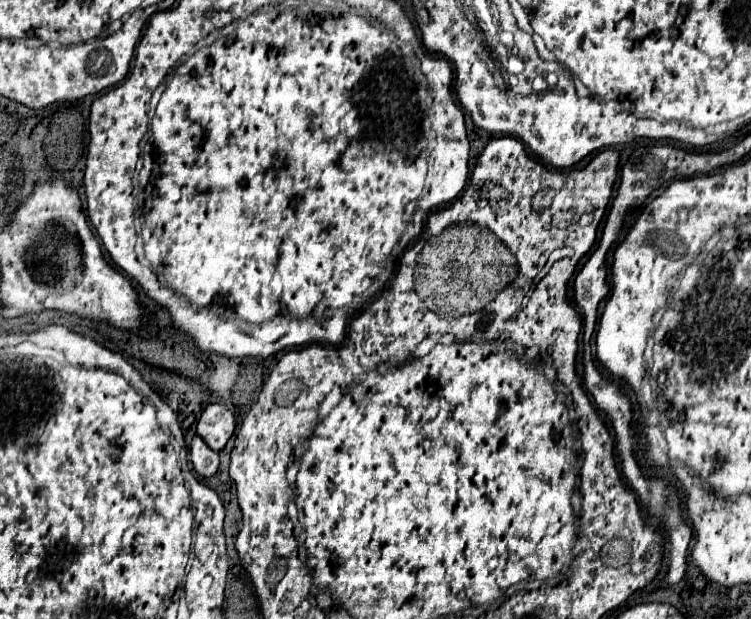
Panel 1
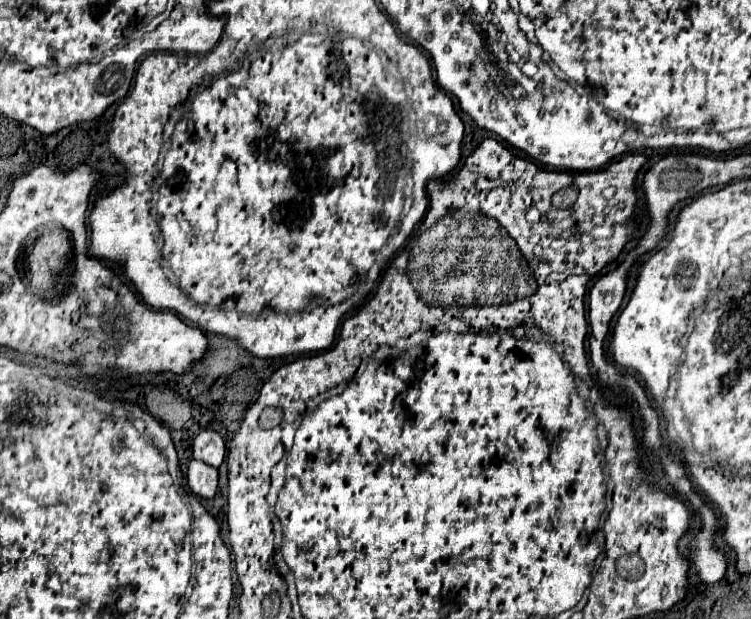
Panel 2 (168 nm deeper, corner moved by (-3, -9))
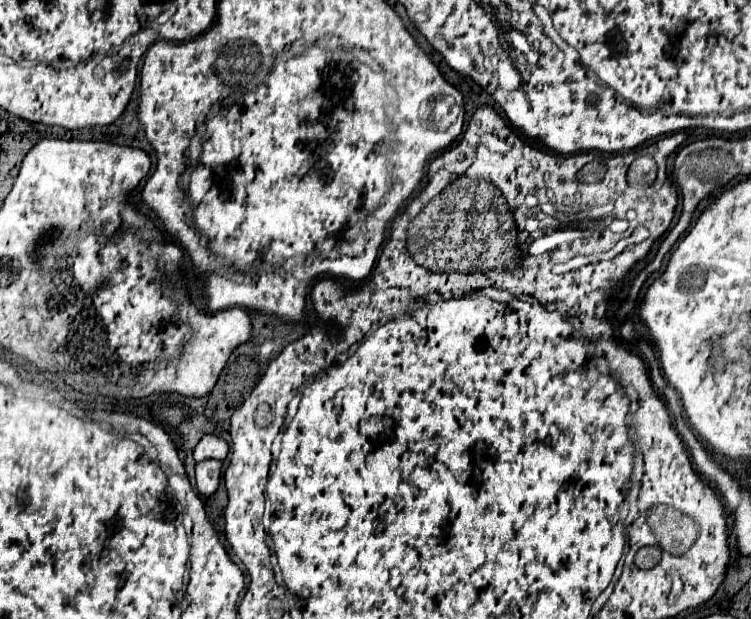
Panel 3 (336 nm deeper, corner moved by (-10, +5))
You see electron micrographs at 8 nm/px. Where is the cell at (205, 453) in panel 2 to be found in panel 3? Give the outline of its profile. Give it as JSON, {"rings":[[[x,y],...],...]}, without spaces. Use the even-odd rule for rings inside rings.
{"rings":[[[205,435],[195,451],[193,451],[193,457],[195,461],[203,461],[203,459],[225,459],[227,457],[227,451],[229,451],[229,445],[225,439],[217,437],[217,435]]]}

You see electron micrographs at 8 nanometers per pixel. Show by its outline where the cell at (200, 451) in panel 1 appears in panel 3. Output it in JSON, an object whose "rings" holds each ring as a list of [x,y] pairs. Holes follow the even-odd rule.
{"rings":[[[207,459],[207,461],[199,461],[195,465],[195,479],[197,479],[197,491],[205,497],[209,497],[217,485],[219,485],[219,475],[221,475],[221,461],[215,459]]]}

